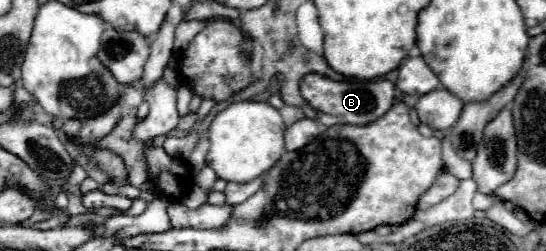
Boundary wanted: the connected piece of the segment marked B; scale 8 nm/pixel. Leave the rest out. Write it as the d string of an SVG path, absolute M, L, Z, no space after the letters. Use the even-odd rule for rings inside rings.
M308 74L300 82L300 92L306 102L316 110L318 120L324 126L334 124L354 124L364 126L382 118L394 104L394 84L388 80L352 80L352 82L334 82L318 74Z

